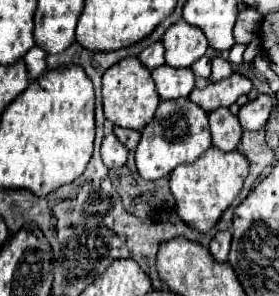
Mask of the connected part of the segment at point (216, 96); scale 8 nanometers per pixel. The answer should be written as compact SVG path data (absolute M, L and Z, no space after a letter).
M234 73L230 79L224 79L216 85L208 85L204 89L194 89L190 93L190 101L200 105L206 113L212 113L220 107L230 107L240 95L248 95L252 91L252 81L240 73Z

